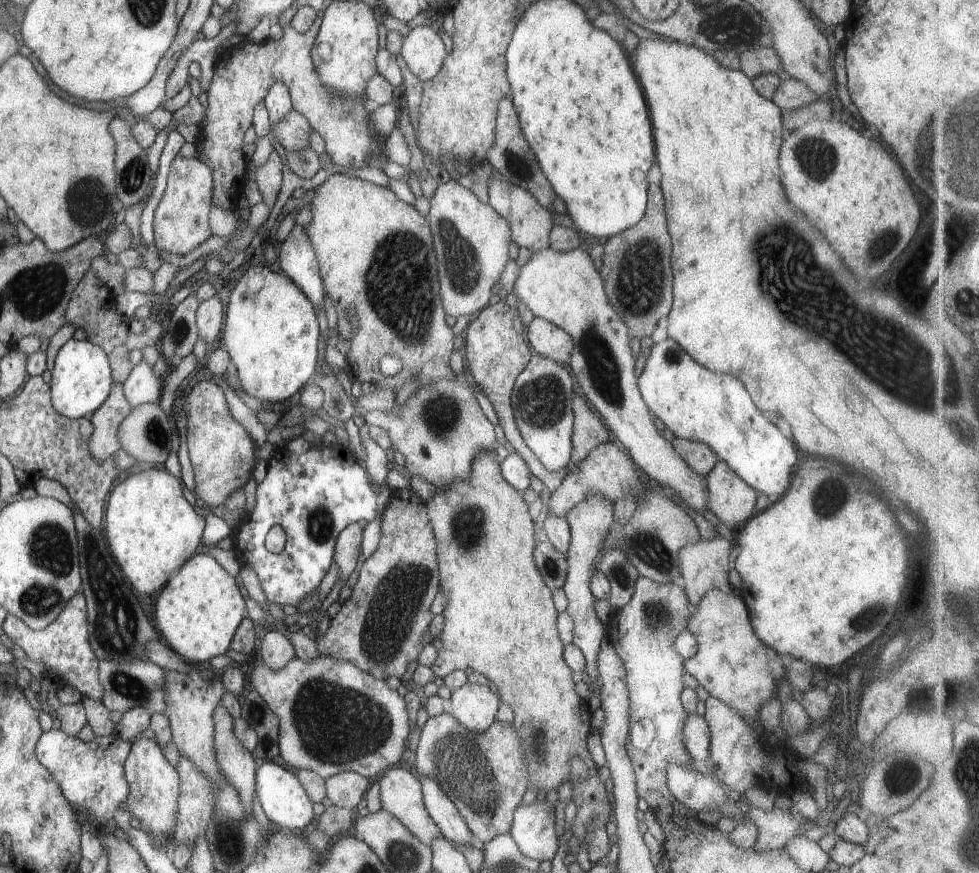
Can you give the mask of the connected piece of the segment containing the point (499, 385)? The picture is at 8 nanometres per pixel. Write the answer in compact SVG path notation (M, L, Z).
M504 300L493 305L487 305L476 313L475 319L469 321L466 326L467 332L465 334L467 335L464 340L464 345L466 346L465 355L471 375L496 412L498 425L501 426L506 441L513 446L515 452L521 455L530 473L535 478L538 478L542 484L545 484L549 492L553 492L559 486L563 477L574 469L575 465L569 462L559 470L548 471L523 442L510 407L510 392L514 380L533 355L526 340L526 329L521 322L517 309L507 305Z

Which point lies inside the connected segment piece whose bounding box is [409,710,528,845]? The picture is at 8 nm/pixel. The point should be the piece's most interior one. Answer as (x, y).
(484, 774)

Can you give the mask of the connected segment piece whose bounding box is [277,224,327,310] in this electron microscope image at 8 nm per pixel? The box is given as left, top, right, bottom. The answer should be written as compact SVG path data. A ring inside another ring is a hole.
M294 224L287 237L280 244L277 261L288 278L291 279L316 308L324 310L322 278L318 271L318 260L310 245L305 227Z

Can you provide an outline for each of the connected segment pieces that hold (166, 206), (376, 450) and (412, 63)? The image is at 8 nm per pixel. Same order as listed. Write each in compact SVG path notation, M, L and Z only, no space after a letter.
M175 155L168 168L165 190L154 210L153 240L156 250L183 256L207 240L212 234L208 225L211 205L212 170L195 157L185 159Z
M363 423L358 427L358 434L360 436L360 444L366 454L365 461L362 462L369 480L376 482L383 489L385 475L387 474L387 458L385 457L385 450L381 449L368 435L369 425Z
M427 22L408 32L402 40L399 53L407 70L421 82L437 74L447 55L438 31Z

